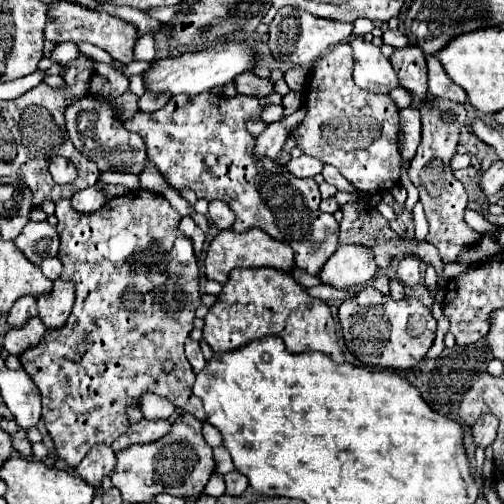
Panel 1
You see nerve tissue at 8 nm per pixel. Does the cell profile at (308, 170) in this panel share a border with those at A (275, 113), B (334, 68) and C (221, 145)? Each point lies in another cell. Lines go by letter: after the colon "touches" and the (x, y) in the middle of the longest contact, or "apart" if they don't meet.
A: apart
B: touches (314, 157)
C: touches (294, 175)

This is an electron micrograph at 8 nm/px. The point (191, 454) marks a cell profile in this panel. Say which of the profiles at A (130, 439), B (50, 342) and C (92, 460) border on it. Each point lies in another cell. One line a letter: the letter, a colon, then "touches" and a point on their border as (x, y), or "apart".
A: touches (145, 442)
B: touches (195, 416)
C: touches (113, 465)

